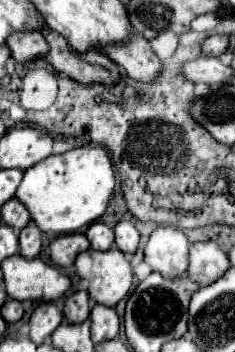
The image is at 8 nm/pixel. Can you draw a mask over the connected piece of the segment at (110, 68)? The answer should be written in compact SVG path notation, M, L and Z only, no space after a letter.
M44 29L42 33L50 45L48 53L44 55L44 61L52 65L54 71L82 83L94 81L94 83L110 85L120 81L116 63L110 57L106 57L102 51L88 49L84 53L78 53L76 49L70 49L70 43L62 35L50 29Z

